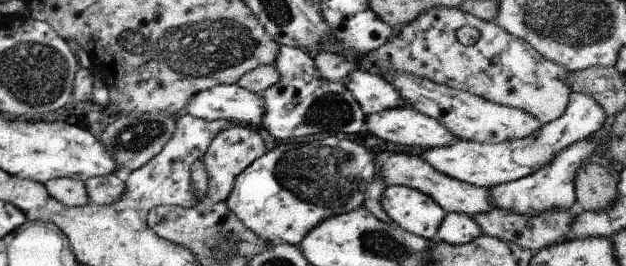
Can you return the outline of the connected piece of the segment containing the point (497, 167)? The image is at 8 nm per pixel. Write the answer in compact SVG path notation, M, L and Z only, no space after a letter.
M572 92L566 111L558 119L543 125L539 129L539 133L497 144L459 140L454 145L426 149L420 156L440 173L445 173L476 187L489 188L512 180L519 180L548 165L557 156L557 153L569 145L590 138L604 125L607 117L607 113L598 102L589 98L588 95Z

